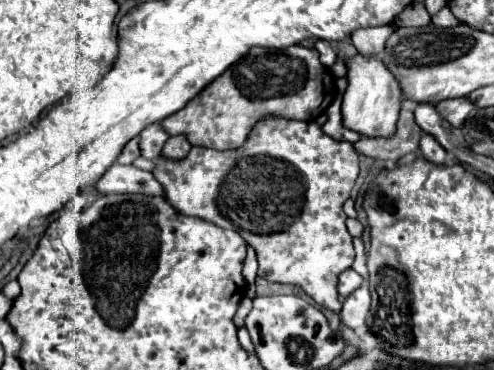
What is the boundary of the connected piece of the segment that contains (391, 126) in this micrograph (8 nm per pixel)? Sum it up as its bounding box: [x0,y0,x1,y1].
[342,52,402,136]

